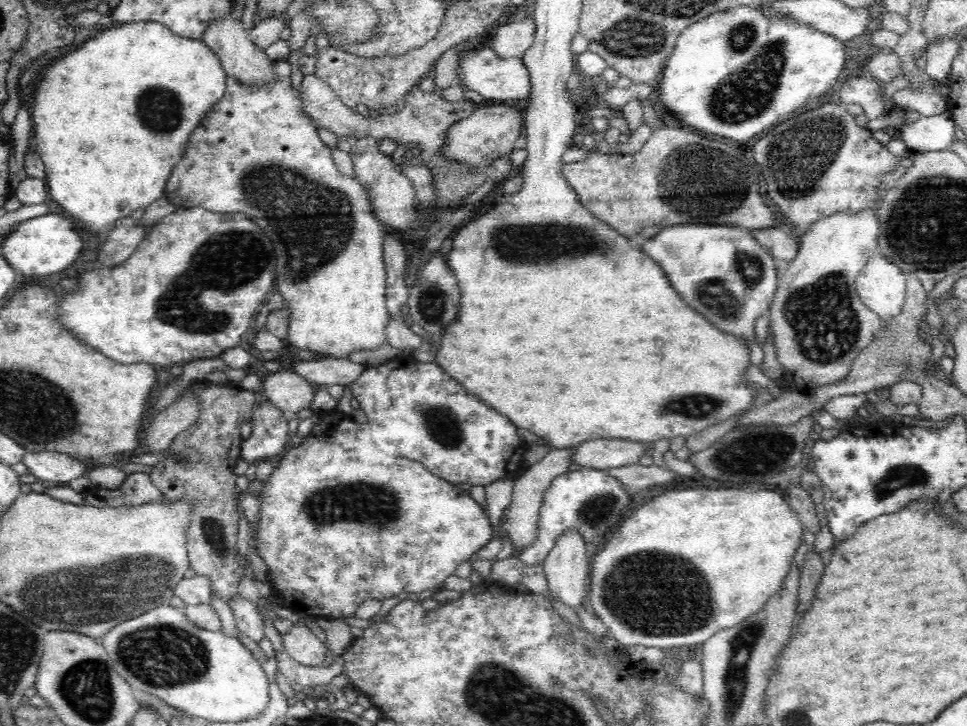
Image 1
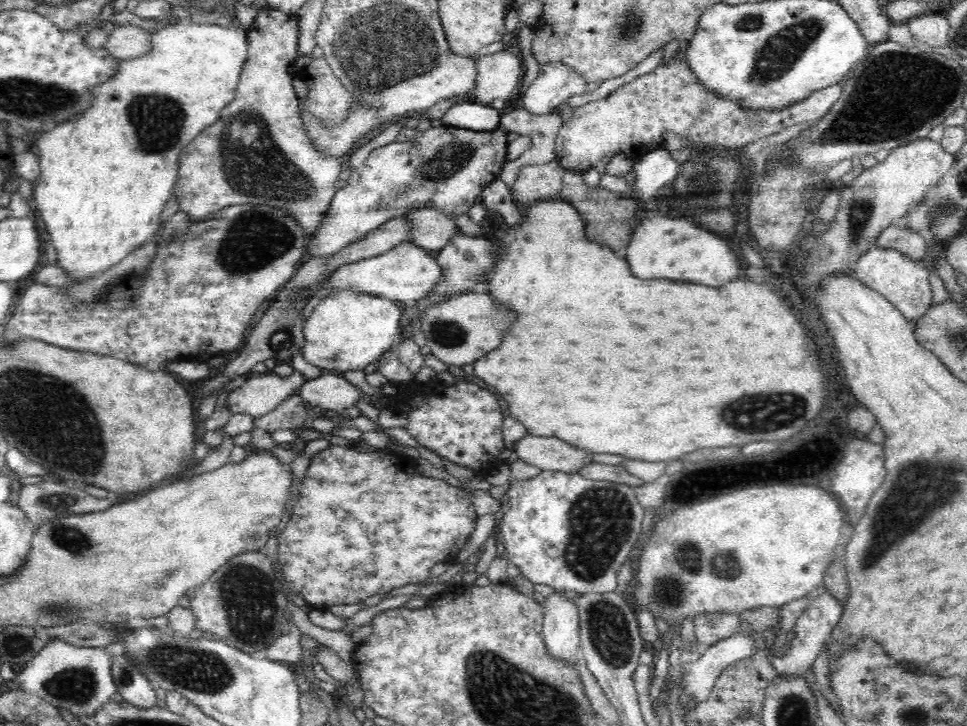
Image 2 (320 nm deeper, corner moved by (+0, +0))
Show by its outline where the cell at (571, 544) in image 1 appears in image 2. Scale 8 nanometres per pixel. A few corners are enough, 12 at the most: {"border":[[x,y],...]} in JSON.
{"border":[[557,591],[546,597],[543,637],[548,654],[578,661],[578,607]]}

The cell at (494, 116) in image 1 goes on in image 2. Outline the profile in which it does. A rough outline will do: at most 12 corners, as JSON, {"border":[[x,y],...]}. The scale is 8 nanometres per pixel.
{"border":[[434,125],[372,150],[305,257],[422,208],[464,214],[507,161],[504,129]]}

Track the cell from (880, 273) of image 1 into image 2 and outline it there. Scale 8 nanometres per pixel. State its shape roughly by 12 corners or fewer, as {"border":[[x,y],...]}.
{"border":[[870,247],[854,275],[910,321],[932,304],[923,262]]}

